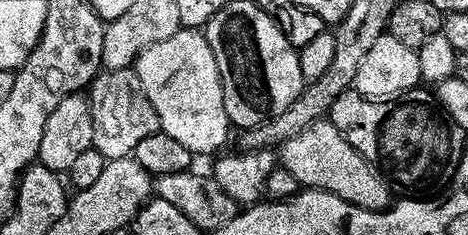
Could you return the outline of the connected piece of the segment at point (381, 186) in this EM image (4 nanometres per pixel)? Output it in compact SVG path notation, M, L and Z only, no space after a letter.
M329 120L305 128L301 136L286 142L281 148L281 166L297 176L300 187L332 194L362 210L382 214L393 205L391 183L375 166L368 164L365 156L361 156L361 152L353 148L353 144L341 137Z

